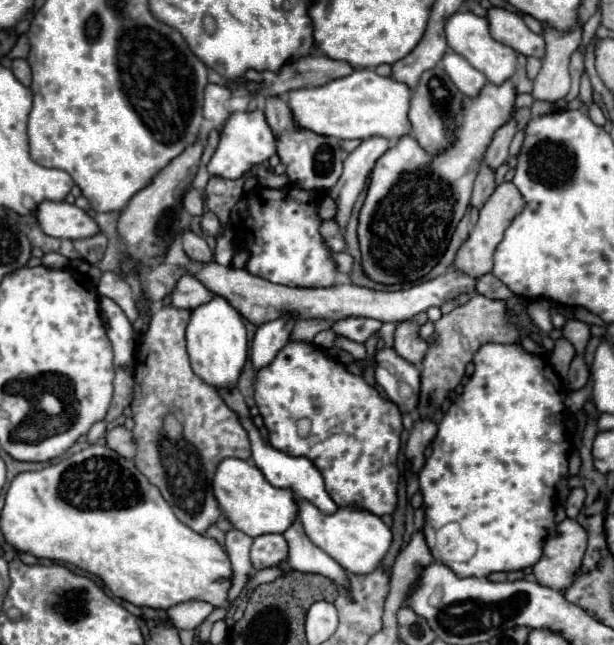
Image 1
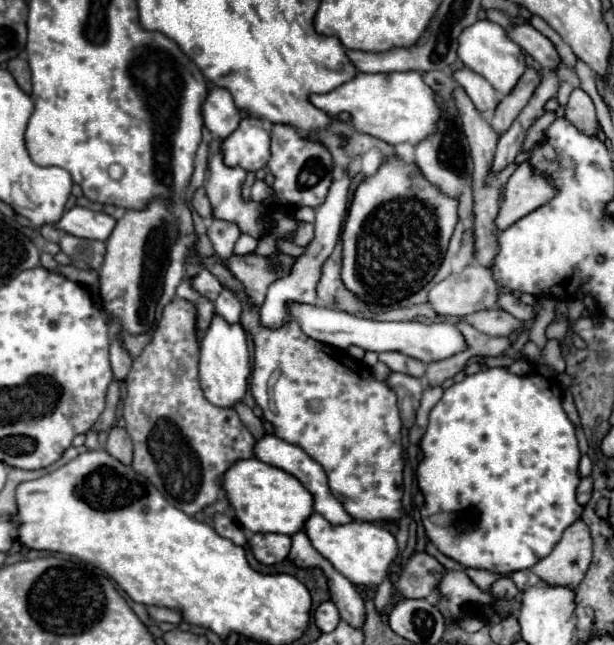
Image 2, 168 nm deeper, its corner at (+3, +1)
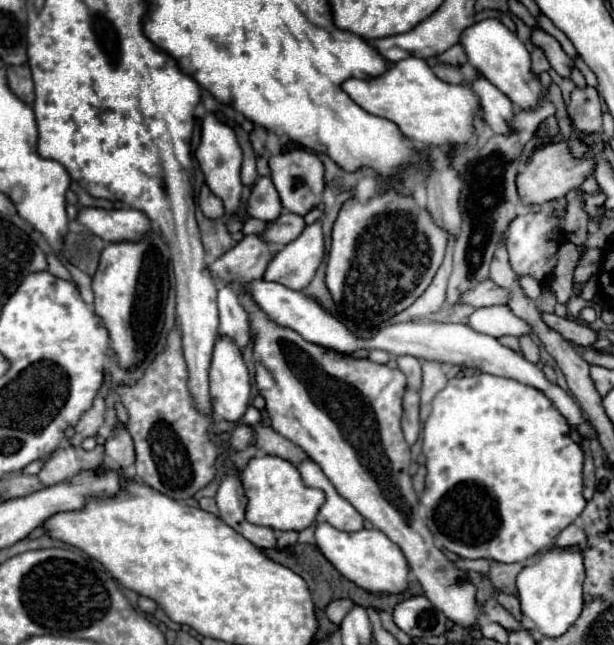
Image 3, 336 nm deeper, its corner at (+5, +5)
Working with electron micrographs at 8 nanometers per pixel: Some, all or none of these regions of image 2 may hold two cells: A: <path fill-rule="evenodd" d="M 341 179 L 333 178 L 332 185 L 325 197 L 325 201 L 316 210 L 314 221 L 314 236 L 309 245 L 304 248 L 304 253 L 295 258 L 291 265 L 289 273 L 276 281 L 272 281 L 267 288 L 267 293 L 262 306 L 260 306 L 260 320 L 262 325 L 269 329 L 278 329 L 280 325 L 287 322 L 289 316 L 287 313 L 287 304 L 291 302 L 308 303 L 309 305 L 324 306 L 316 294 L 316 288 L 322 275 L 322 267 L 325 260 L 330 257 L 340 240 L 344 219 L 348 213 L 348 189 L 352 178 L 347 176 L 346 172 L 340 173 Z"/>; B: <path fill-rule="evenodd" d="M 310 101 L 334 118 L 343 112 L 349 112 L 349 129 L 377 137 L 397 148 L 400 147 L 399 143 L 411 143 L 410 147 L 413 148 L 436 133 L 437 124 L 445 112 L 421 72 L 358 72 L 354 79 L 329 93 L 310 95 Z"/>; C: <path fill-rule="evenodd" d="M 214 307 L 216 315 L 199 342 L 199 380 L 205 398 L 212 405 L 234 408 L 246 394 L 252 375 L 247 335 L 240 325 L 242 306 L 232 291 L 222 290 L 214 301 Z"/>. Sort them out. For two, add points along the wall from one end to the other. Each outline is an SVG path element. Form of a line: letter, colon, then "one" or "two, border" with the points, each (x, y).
A: one
B: one
C: two, border (216, 314), (219, 314), (228, 323), (239, 323)

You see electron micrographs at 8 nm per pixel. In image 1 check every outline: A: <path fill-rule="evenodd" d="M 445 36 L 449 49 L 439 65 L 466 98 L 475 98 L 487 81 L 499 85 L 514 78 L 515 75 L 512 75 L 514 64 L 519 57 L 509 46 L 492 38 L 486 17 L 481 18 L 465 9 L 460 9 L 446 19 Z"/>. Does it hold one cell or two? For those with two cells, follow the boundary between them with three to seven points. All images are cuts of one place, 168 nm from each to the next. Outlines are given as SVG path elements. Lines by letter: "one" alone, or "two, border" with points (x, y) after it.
A: two, border (449, 49), (451, 48), (459, 53), (487, 80)

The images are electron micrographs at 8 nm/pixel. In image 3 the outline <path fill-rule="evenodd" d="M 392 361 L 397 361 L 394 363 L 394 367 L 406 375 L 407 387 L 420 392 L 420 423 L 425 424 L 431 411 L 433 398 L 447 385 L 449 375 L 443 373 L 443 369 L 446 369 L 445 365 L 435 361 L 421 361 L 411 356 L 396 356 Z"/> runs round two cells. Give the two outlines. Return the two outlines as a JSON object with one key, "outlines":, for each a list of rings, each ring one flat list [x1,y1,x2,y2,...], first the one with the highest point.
{"outlines":[[[396,356,394,367,406,375,407,387,420,391,422,387,422,361,411,356]],[[422,361,422,387,420,389,420,423,425,424,431,411,431,402,446,387,449,375,443,373,445,365,435,361]]]}

